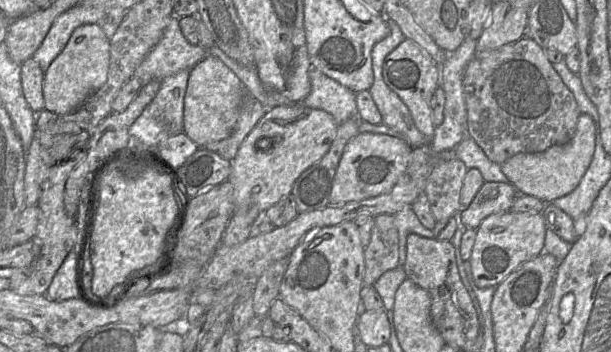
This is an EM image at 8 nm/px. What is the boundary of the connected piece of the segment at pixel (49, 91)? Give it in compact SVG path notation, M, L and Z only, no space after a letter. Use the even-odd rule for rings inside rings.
M83 24L77 27L63 51L44 73L44 109L58 115L67 115L79 108L106 82L109 60L110 42L100 26Z

